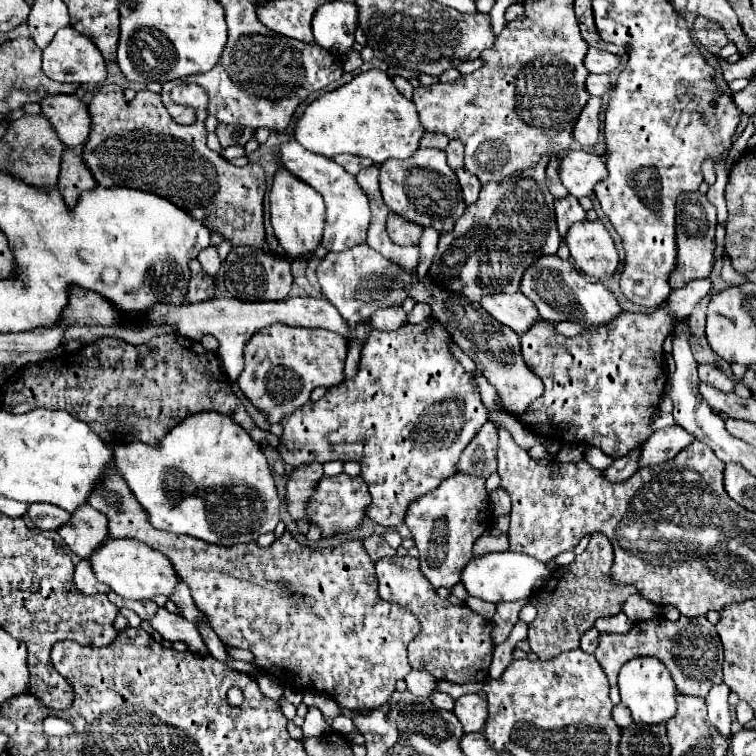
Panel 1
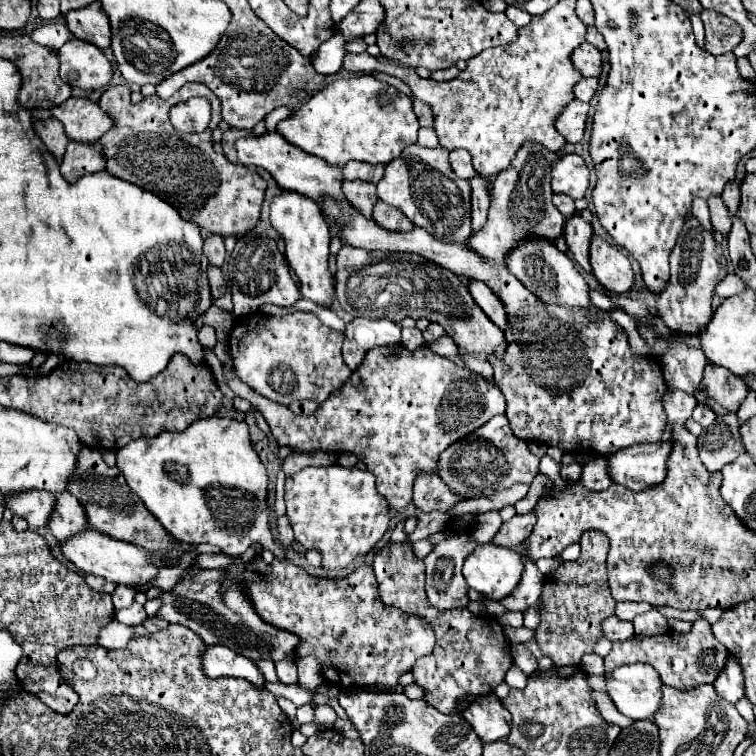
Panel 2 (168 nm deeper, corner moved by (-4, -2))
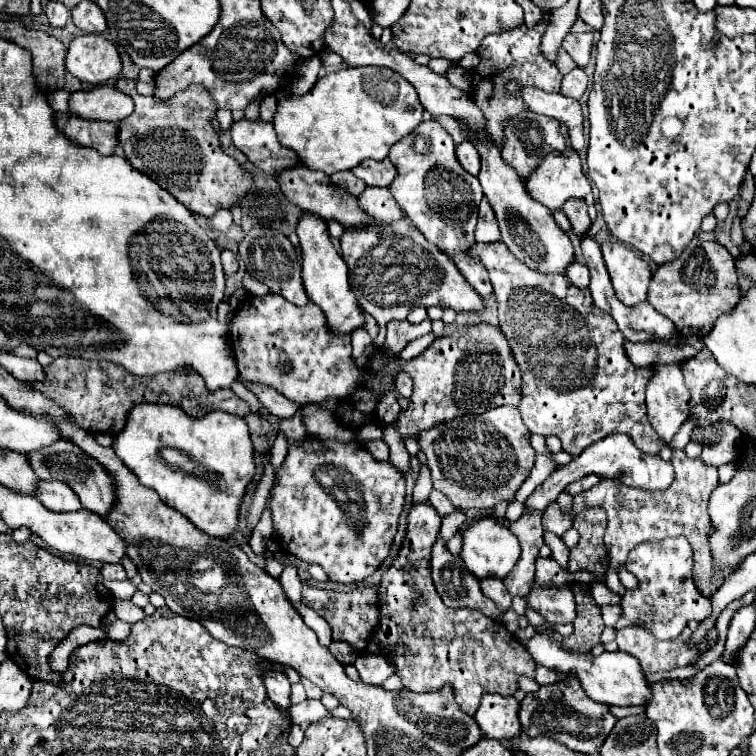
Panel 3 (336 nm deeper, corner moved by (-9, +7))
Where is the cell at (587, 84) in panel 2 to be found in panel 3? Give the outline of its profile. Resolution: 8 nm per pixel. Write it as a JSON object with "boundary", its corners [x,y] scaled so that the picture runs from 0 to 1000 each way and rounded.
{"boundary":[[[759,90],[757,95],[751,95],[743,106],[743,124],[754,127],[754,130],[767,130],[775,122],[778,114],[778,101],[770,90]]]}

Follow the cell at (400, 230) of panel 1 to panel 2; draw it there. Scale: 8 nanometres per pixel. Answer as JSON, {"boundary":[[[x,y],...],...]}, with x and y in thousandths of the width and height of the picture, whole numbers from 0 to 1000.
{"boundary":[[[499,266],[493,271],[493,292],[499,298],[504,298],[507,303],[515,303],[515,306],[546,303],[544,292],[538,292],[538,287],[533,287],[533,282],[528,282],[528,276],[522,276],[507,266]]]}

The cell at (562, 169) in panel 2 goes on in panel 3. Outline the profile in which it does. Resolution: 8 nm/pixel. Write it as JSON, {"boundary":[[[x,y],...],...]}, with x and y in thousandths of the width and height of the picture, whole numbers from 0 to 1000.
{"boundary":[[[751,196],[746,198],[746,209],[742,206],[743,201],[726,202],[696,238],[704,262],[728,278],[741,278],[751,262],[772,262],[780,254],[780,241],[770,230],[765,201]]]}

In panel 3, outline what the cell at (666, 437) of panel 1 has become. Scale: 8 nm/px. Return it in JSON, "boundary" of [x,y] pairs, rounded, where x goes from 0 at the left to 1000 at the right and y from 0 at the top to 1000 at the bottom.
{"boundary":[[[802,577],[794,585],[787,585],[783,590],[772,593],[772,598],[767,603],[762,603],[754,614],[735,616],[735,624],[717,643],[712,643],[706,648],[706,653],[698,656],[696,672],[704,677],[706,675],[714,675],[714,677],[722,675],[722,669],[735,664],[741,651],[754,638],[762,638],[778,627],[791,627],[794,632],[817,632],[820,638],[825,638],[836,646],[849,646],[849,648],[878,648],[892,635],[892,619],[886,611],[876,608],[873,603],[852,601],[849,595],[844,595],[839,590],[836,582],[831,582],[831,577]]]}

